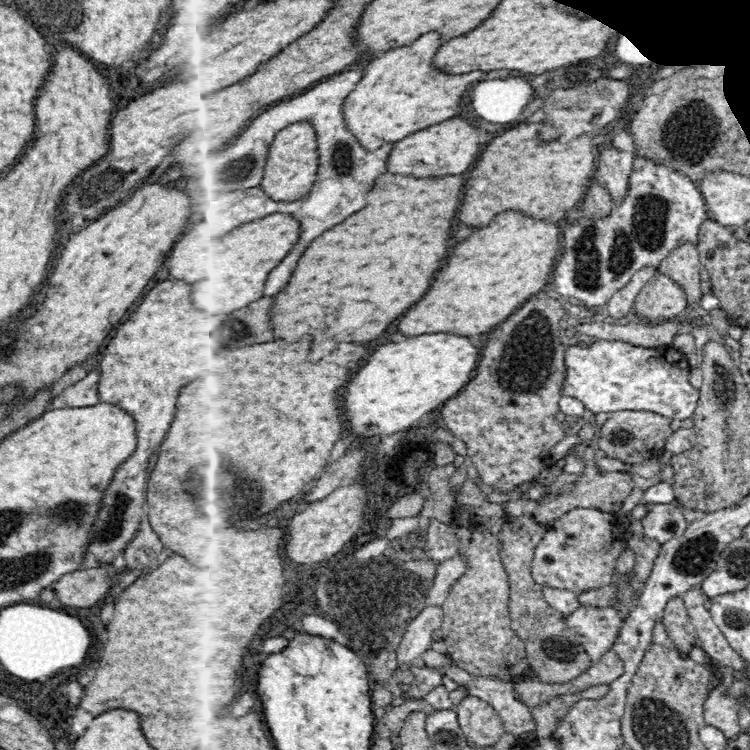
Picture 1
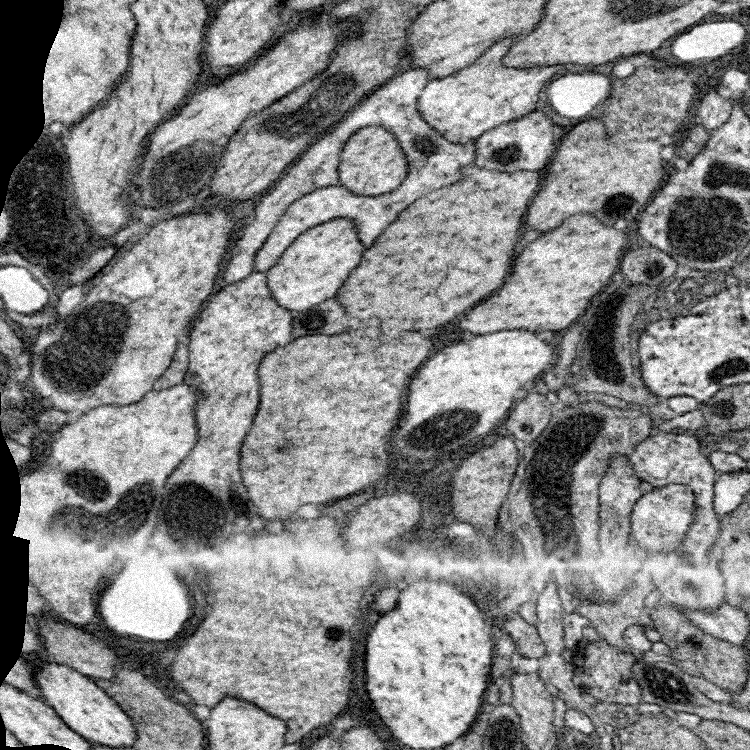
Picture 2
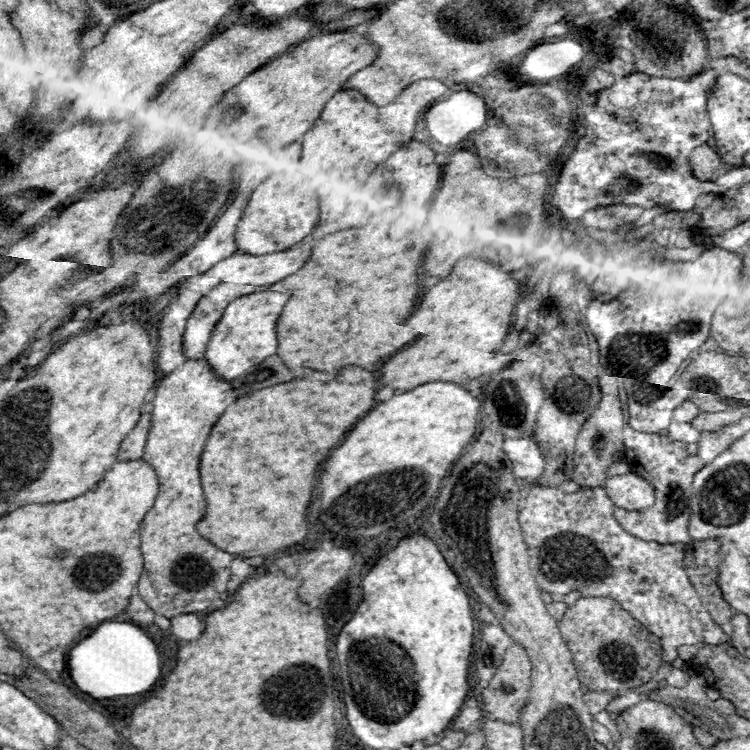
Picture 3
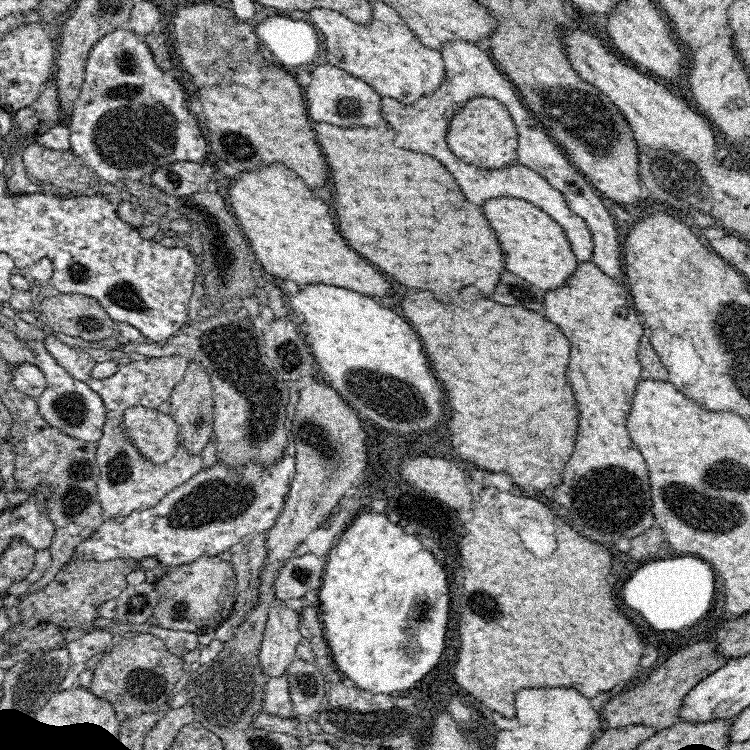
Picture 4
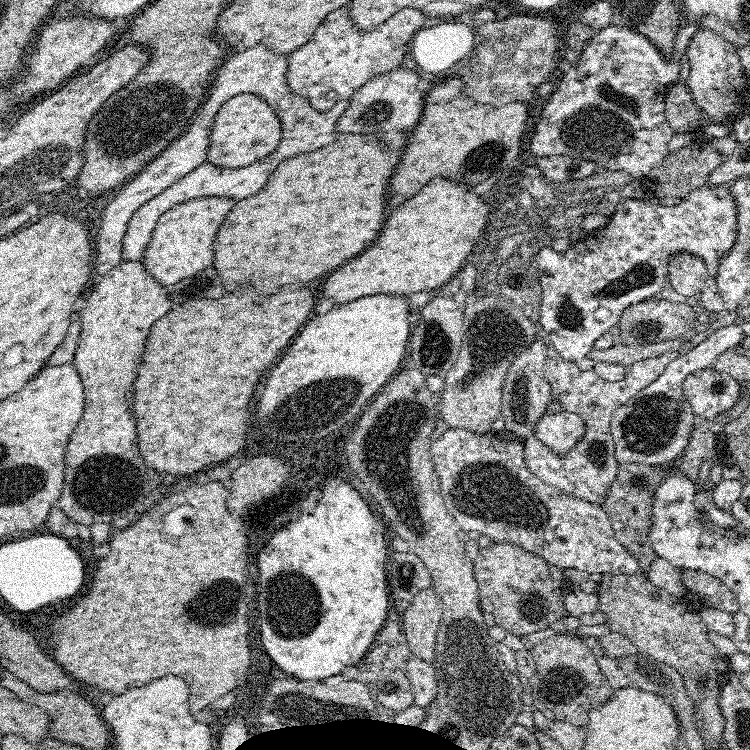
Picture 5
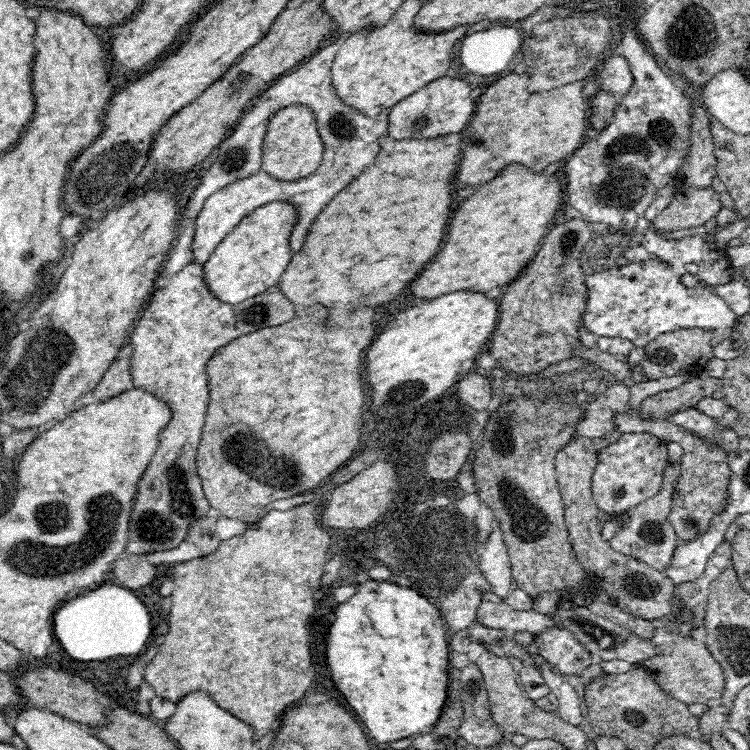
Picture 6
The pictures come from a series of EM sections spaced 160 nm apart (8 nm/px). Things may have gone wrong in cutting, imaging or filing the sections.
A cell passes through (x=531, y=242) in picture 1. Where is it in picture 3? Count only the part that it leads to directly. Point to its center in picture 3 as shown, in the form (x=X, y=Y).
(x=463, y=319)

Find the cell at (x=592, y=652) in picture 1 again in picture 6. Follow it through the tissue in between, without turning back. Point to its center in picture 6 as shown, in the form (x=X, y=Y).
(x=646, y=534)

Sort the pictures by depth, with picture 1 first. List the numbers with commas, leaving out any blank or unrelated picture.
1, 6, 2, 4, 5, 3

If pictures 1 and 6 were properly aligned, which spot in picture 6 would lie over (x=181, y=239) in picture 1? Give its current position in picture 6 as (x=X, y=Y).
(x=204, y=204)

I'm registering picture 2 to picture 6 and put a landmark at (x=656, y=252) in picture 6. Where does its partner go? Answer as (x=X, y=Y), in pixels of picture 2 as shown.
(x=734, y=308)

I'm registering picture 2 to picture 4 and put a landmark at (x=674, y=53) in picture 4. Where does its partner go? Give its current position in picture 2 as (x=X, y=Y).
(x=175, y=70)

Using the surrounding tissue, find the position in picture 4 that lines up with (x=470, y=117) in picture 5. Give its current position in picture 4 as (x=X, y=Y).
(x=273, y=117)

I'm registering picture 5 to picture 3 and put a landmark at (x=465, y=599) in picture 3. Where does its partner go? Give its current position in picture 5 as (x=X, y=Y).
(x=376, y=524)

